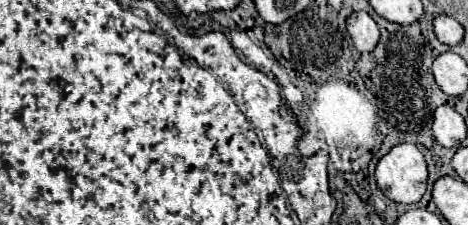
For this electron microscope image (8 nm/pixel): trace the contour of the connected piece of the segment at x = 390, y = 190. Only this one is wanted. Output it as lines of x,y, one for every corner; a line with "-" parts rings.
397,144
377,162
375,178
387,198
415,204
427,188
427,164
415,144

